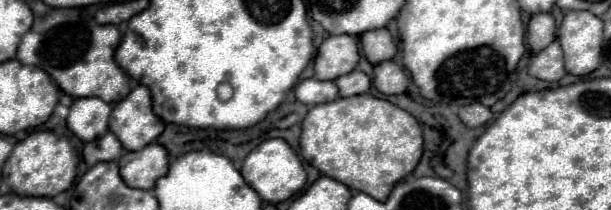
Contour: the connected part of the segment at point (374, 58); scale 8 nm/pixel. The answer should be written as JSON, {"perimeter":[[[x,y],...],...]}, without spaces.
{"perimeter":[[[386,28],[368,30],[362,34],[360,40],[362,40],[362,50],[364,50],[370,64],[392,60],[396,50],[398,50],[392,34]]]}

